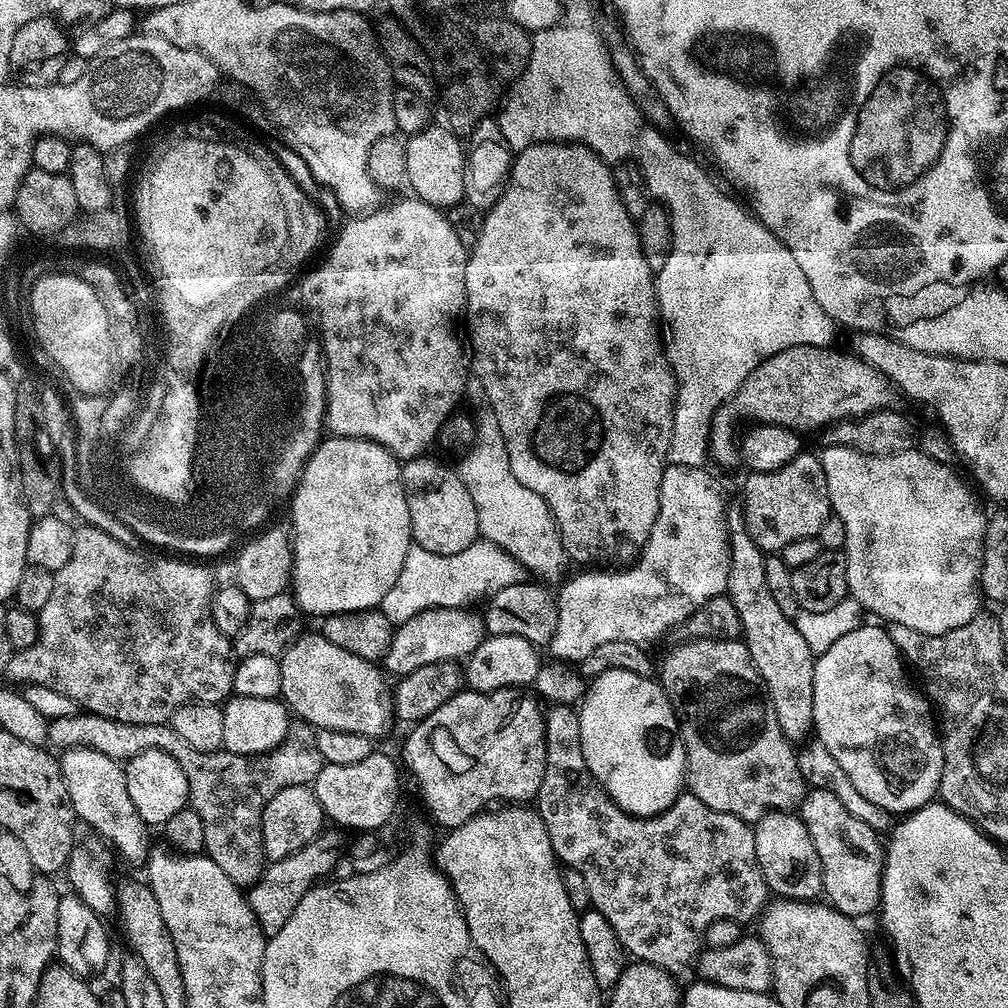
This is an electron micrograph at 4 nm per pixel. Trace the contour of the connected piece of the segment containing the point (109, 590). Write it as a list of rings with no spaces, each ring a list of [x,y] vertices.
[[[80,526],[72,533],[72,549],[66,566],[58,569],[54,578],[54,590],[46,601],[46,606],[38,614],[40,629],[34,646],[21,652],[13,651],[8,663],[7,679],[16,686],[48,686],[50,690],[58,690],[58,694],[66,694],[66,698],[74,698],[74,702],[83,711],[92,712],[95,716],[114,718],[118,722],[134,722],[135,724],[166,724],[184,704],[220,704],[233,695],[232,683],[236,673],[237,661],[234,659],[234,644],[218,626],[214,626],[212,617],[212,593],[214,583],[212,576],[203,568],[203,563],[189,562],[184,558],[173,558],[168,554],[147,556],[144,552],[135,552],[127,548],[115,535],[104,533],[102,529],[91,526]]]

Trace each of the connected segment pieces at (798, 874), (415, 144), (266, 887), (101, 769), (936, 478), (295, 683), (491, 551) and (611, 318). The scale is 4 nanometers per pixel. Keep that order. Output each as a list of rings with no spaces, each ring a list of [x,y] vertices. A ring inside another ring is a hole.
[[[771,810],[765,812],[761,820],[755,821],[754,850],[769,893],[785,900],[811,901],[823,893],[822,861],[818,858],[818,850],[814,850],[814,842],[806,826],[795,811]]]
[[[429,123],[421,132],[407,137],[406,174],[407,187],[412,188],[415,199],[430,206],[447,210],[464,200],[464,165],[466,163],[465,145],[460,145],[461,137],[443,123]]]
[[[325,830],[306,846],[302,846],[302,850],[281,860],[271,861],[265,867],[262,878],[258,878],[258,882],[247,889],[248,905],[254,910],[254,918],[258,918],[265,937],[278,934],[278,930],[286,926],[290,914],[296,909],[298,902],[302,902],[304,895],[321,883],[322,878],[327,877],[324,876],[327,872],[334,871],[336,863],[346,856],[345,833],[340,830],[332,831],[336,832]]]
[[[69,748],[59,757],[60,773],[66,782],[66,790],[70,794],[73,813],[78,814],[101,836],[109,840],[120,851],[120,856],[128,864],[147,865],[148,853],[153,851],[154,844],[148,837],[150,825],[134,810],[134,802],[130,802],[130,793],[126,790],[126,774],[121,761],[114,758],[106,758],[106,754],[98,754],[98,750],[86,750],[85,748]]]
[[[837,444],[825,447],[823,450],[825,452],[821,451],[819,458],[822,462],[822,470],[826,470],[826,486],[830,494],[832,510],[834,515],[845,523],[846,528],[846,540],[842,551],[848,563],[848,590],[851,599],[858,601],[865,613],[872,615],[873,612],[874,615],[881,616],[881,618],[876,617],[881,621],[910,626],[910,630],[918,630],[922,634],[931,636],[946,634],[950,630],[958,630],[958,626],[966,626],[966,622],[970,622],[981,611],[980,567],[982,566],[988,516],[980,509],[978,501],[972,498],[962,500],[960,491],[963,490],[964,484],[960,481],[959,474],[955,472],[957,469],[942,462],[934,462],[934,458],[930,458],[919,450],[893,456],[871,456]]]
[[[301,634],[279,657],[279,662],[282,666],[280,696],[295,715],[296,712],[300,715],[297,717],[303,723],[317,730],[329,728],[371,738],[386,735],[394,725],[390,684],[384,681],[385,673],[373,661],[358,658],[358,654],[342,650],[342,646],[334,646],[322,634]]]
[[[478,538],[466,550],[458,554],[434,554],[425,548],[413,546],[402,562],[398,582],[390,586],[386,598],[382,598],[378,611],[394,626],[404,624],[414,614],[422,614],[431,608],[464,608],[478,596],[487,597],[506,586],[523,584],[526,569],[508,552],[490,540]]]
[[[541,142],[532,144],[528,148],[521,148],[515,153],[512,161],[512,173],[508,175],[508,185],[498,198],[496,205],[483,213],[481,232],[477,235],[477,242],[470,249],[470,255],[466,262],[466,278],[464,279],[466,294],[464,306],[466,320],[468,316],[468,340],[472,343],[470,348],[470,372],[476,375],[482,391],[488,395],[487,407],[498,418],[498,430],[502,430],[502,438],[506,442],[506,454],[510,458],[510,470],[522,486],[534,490],[534,494],[541,496],[550,506],[552,517],[562,538],[565,557],[569,561],[577,560],[580,564],[616,564],[612,566],[632,566],[639,560],[641,552],[648,544],[650,530],[654,530],[654,522],[658,518],[658,506],[660,505],[660,487],[662,486],[662,474],[668,464],[668,451],[670,450],[670,438],[674,430],[674,410],[676,409],[676,375],[672,373],[672,367],[668,365],[668,359],[664,353],[664,341],[662,339],[662,321],[656,307],[656,282],[654,270],[646,262],[644,251],[640,245],[640,233],[637,221],[626,210],[626,206],[620,197],[620,191],[616,188],[616,180],[612,176],[612,168],[602,159],[597,152],[587,148],[584,144],[575,142]]]

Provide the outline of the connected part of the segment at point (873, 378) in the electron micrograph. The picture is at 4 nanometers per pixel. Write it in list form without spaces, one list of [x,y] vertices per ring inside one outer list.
[[[794,346],[790,350],[782,350],[766,362],[762,362],[742,382],[731,400],[725,402],[712,418],[712,439],[710,456],[714,461],[732,468],[738,464],[738,432],[736,427],[740,420],[750,421],[753,425],[777,424],[783,428],[792,428],[795,432],[807,434],[815,428],[827,429],[841,420],[854,420],[861,416],[869,416],[871,412],[882,412],[893,407],[892,399],[898,396],[892,381],[887,380],[874,366],[853,354],[851,351],[839,352],[836,346],[819,348],[818,346]]]

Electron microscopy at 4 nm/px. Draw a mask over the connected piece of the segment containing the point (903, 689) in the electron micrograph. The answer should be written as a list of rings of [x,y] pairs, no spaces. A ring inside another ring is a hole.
[[[861,624],[858,630],[850,630],[850,634],[838,638],[830,650],[815,657],[812,726],[815,739],[830,750],[834,762],[842,766],[842,774],[854,782],[862,798],[870,798],[874,806],[882,806],[882,810],[887,812],[907,814],[917,808],[925,808],[937,799],[944,765],[944,746],[927,695],[918,688],[916,692],[915,686],[908,681],[909,669],[898,646],[890,638],[887,627],[876,624]]]

